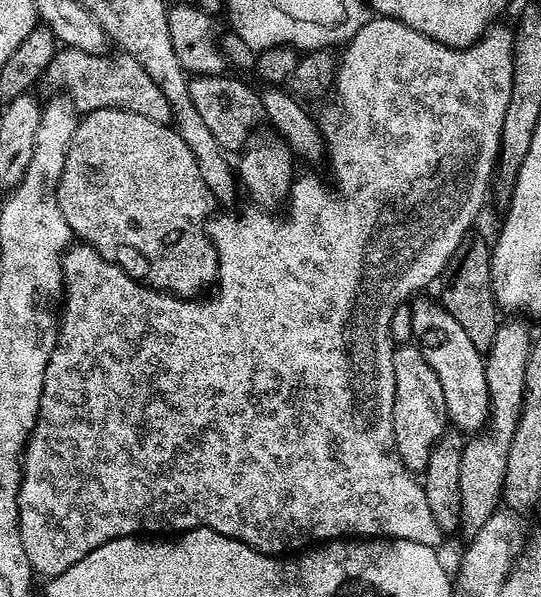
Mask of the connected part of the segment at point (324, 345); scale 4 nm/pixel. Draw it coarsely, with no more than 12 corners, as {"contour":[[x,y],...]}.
{"contour":[[389,16],[337,192],[214,215],[210,300],[86,242],[21,469],[121,536],[437,548],[391,320],[501,154],[513,43]]}

